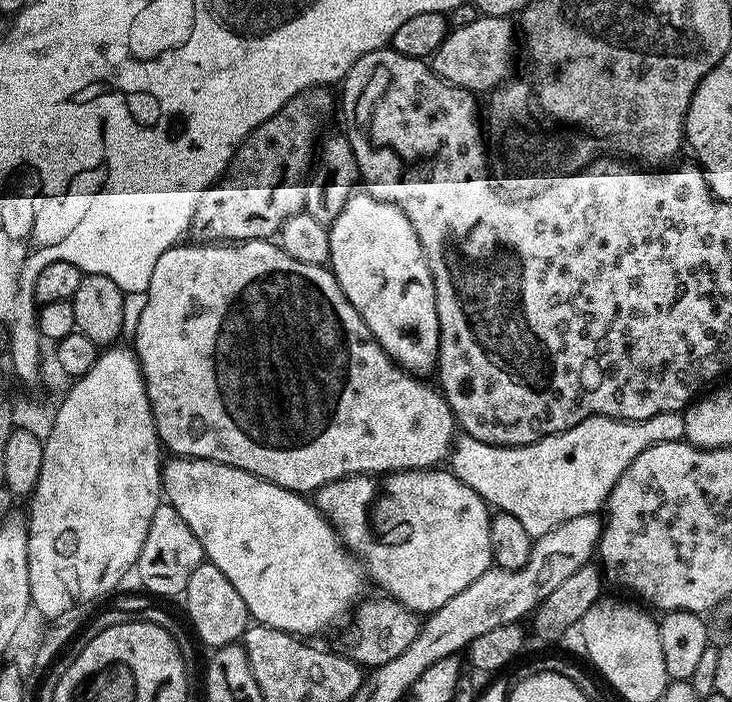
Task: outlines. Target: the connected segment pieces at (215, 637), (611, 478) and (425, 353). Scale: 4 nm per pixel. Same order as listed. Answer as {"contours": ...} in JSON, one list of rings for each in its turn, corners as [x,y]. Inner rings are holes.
{"contours":[[[[207,562],[198,566],[194,574],[190,574],[190,582],[186,582],[182,593],[184,608],[188,611],[187,623],[194,633],[195,639],[208,650],[225,648],[227,644],[237,643],[250,627],[250,617],[246,602],[242,602],[242,594],[230,586],[230,578],[218,570],[218,566]]],[[[678,412],[654,414],[649,420],[591,416],[570,430],[513,448],[457,435],[450,452],[450,470],[489,506],[514,514],[526,534],[539,538],[570,518],[599,513],[630,462],[652,446],[679,440],[684,440],[684,417]]],[[[353,194],[328,228],[328,237],[330,270],[382,350],[417,378],[428,378],[431,372],[433,375],[440,362],[434,282],[418,234],[414,234],[406,214],[384,200]]]]}

